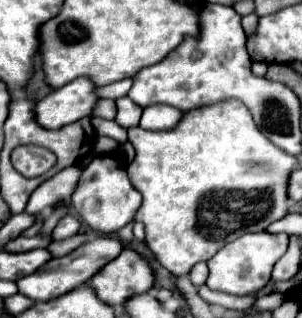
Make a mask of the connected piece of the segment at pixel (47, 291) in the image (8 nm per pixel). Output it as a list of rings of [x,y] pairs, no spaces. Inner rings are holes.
[[[95,236],[91,238],[87,244],[79,246],[75,252],[63,256],[63,258],[51,258],[47,264],[43,264],[43,268],[39,268],[37,272],[21,278],[17,282],[19,286],[19,294],[29,296],[31,300],[37,302],[47,302],[53,298],[59,298],[75,288],[79,288],[81,284],[85,284],[95,272],[99,272],[107,262],[111,262],[113,258],[117,258],[123,250],[123,244],[117,238],[109,238],[109,236]]]

